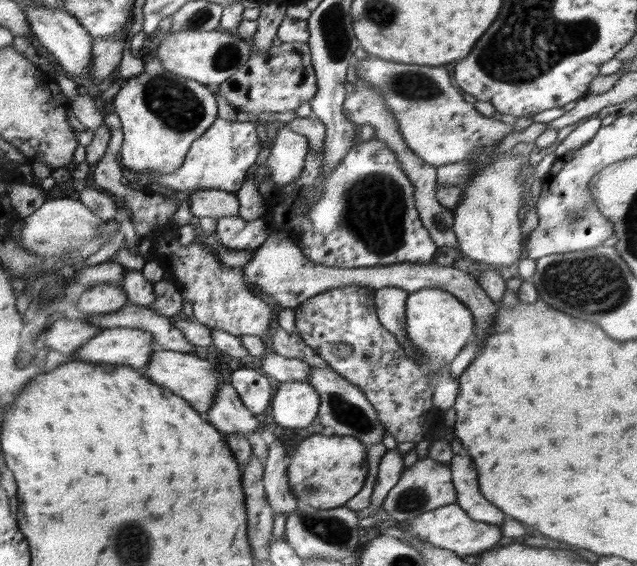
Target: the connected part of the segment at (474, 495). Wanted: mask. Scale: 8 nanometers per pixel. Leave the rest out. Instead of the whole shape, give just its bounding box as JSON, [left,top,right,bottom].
[449,450,506,526]

